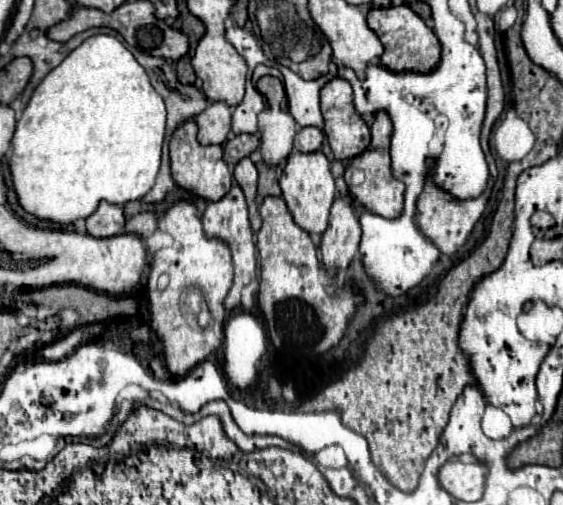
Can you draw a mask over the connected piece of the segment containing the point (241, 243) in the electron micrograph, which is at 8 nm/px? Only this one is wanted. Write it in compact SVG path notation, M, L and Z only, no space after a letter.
M234 182L230 192L220 198L218 202L208 202L206 212L202 216L202 224L206 230L206 236L218 236L222 240L228 242L230 250L232 250L232 260L234 260L234 284L230 288L230 294L226 296L226 310L232 310L240 304L240 290L242 286L246 286L250 280L256 278L256 270L258 270L258 262L256 262L256 244L254 244L254 232L250 228L248 222L248 208L246 208L246 198L240 190L240 186Z

